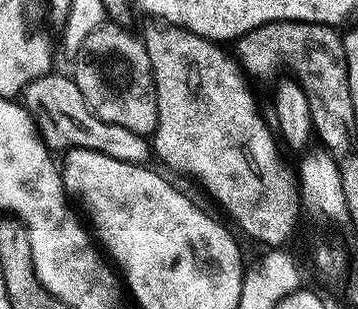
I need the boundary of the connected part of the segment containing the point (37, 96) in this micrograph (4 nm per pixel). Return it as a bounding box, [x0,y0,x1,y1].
[22,74,154,166]

